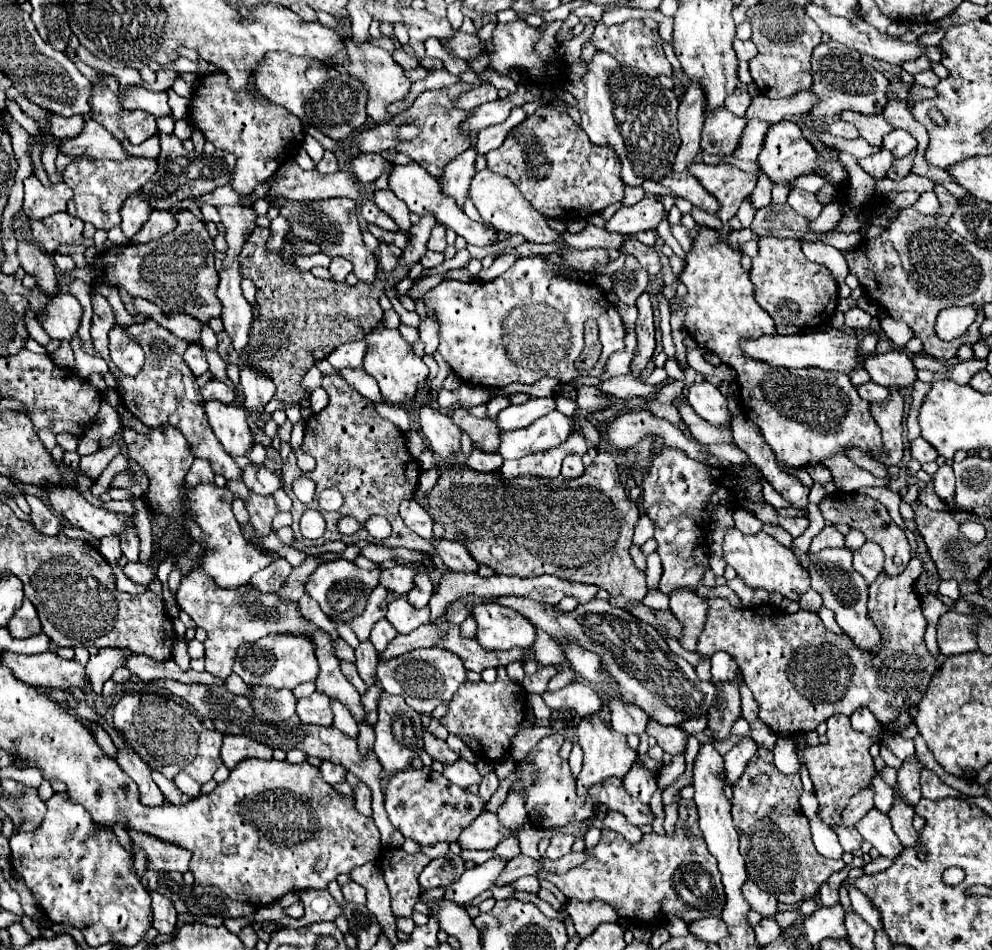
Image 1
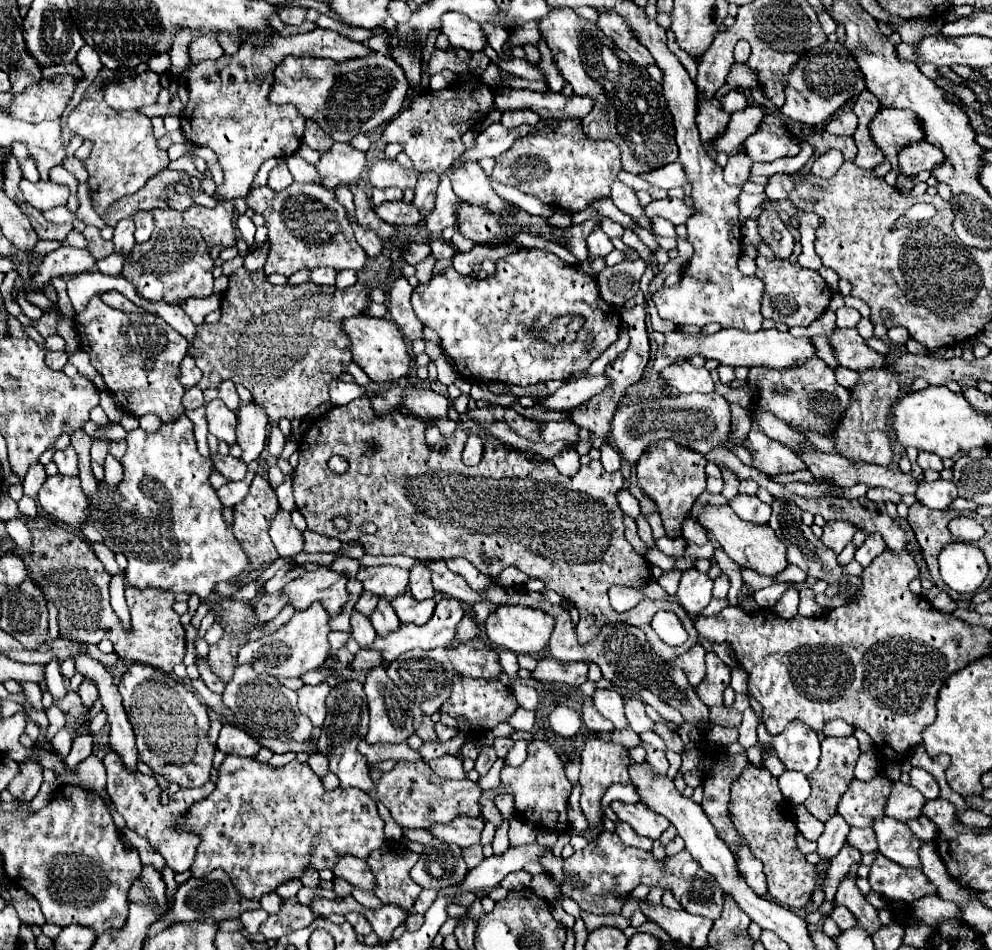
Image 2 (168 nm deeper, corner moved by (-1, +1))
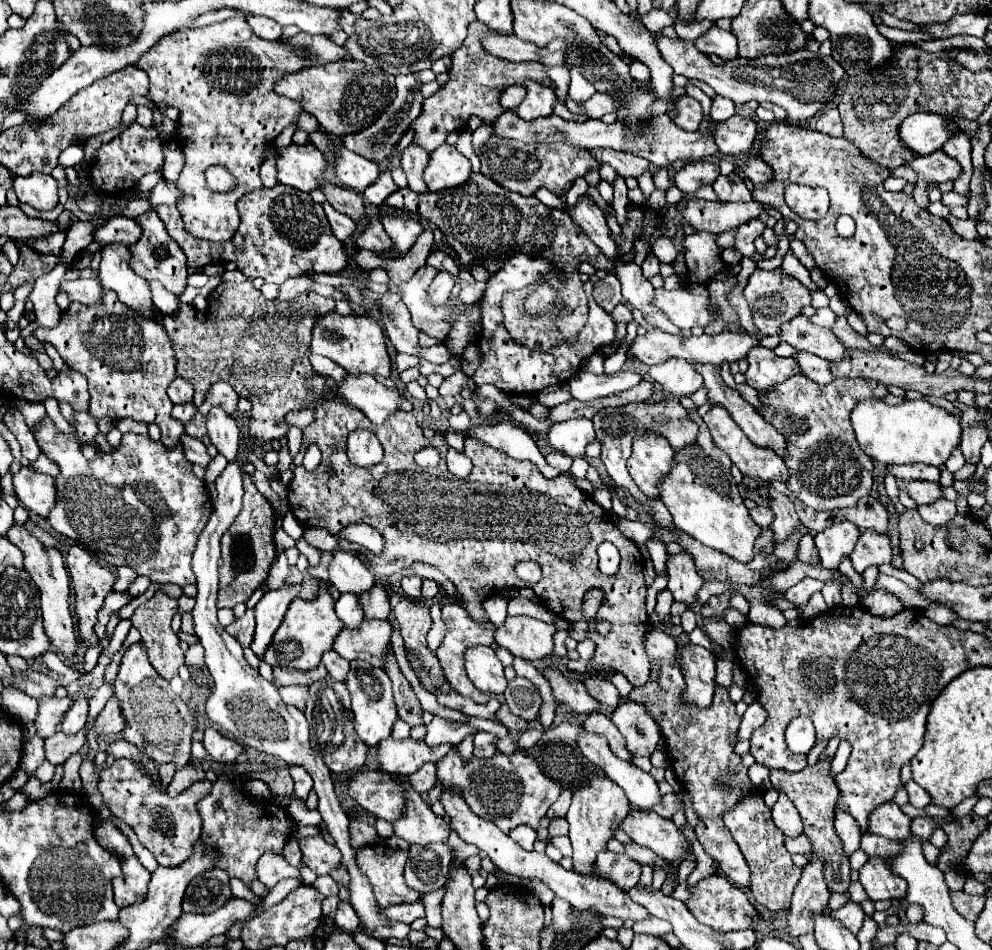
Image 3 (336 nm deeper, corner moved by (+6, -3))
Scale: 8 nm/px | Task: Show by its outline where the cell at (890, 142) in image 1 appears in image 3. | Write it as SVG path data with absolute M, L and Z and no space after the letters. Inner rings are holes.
M941 149L929 155L919 155L917 159L913 159L913 163L907 163L905 167L909 167L911 171L917 173L919 181L953 181L961 175L961 167L955 159L951 159L949 155L945 155Z

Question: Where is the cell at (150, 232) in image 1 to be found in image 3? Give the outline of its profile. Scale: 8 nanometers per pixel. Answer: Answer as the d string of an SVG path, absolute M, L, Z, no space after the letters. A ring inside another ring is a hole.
M117 215L117 217L111 217L107 219L97 231L95 231L95 239L101 243L101 245L107 245L107 243L125 243L125 245L133 245L137 239L141 237L141 227L135 219L129 219L129 217L123 217L123 215Z

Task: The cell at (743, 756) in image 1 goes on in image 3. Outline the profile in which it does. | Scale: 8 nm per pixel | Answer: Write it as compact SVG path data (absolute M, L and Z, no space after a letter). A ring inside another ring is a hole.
M757 701L751 703L751 705L747 707L743 719L741 719L741 727L739 727L739 731L737 731L737 737L739 737L741 741L747 741L747 739L751 737L751 733L765 723L765 717L767 717L767 715L765 715L765 709L763 709Z

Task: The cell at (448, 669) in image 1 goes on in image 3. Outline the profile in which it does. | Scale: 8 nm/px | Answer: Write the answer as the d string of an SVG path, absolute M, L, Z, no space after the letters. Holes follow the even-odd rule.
M469 647L465 651L465 669L479 691L495 695L505 693L507 679L503 675L503 665L491 647Z

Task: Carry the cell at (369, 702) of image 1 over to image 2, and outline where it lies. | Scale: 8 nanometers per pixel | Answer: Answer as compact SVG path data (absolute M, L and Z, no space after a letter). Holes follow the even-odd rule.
M344 681L330 687L330 695L326 701L326 719L320 729L320 737L316 741L320 755L328 759L330 771L338 775L340 787L358 787L362 791L370 791L374 787L374 781L370 779L366 757L358 751L358 743L364 739L368 731L368 701L364 699L362 683L358 681Z

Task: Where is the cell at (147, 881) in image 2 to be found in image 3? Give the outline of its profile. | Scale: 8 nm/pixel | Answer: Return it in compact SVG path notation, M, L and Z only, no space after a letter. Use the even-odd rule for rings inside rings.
M137 857L123 859L121 865L123 865L125 877L113 879L113 891L115 891L117 907L127 907L145 899L151 873L139 863Z

